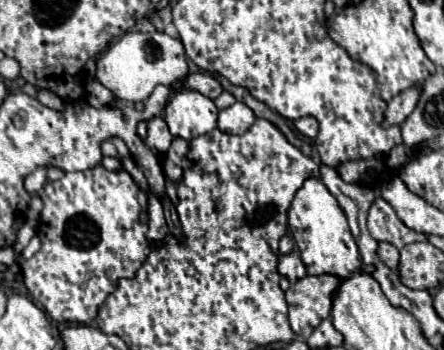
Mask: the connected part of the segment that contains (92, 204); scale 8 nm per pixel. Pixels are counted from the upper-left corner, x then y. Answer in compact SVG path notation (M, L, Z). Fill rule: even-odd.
M94 167L82 173L66 173L62 179L46 183L40 191L40 199L44 201L38 225L42 247L32 259L20 261L24 285L54 321L90 325L106 297L116 291L116 283L122 277L134 277L150 253L150 243L146 239L148 221L142 215L148 213L148 195L126 171Z

